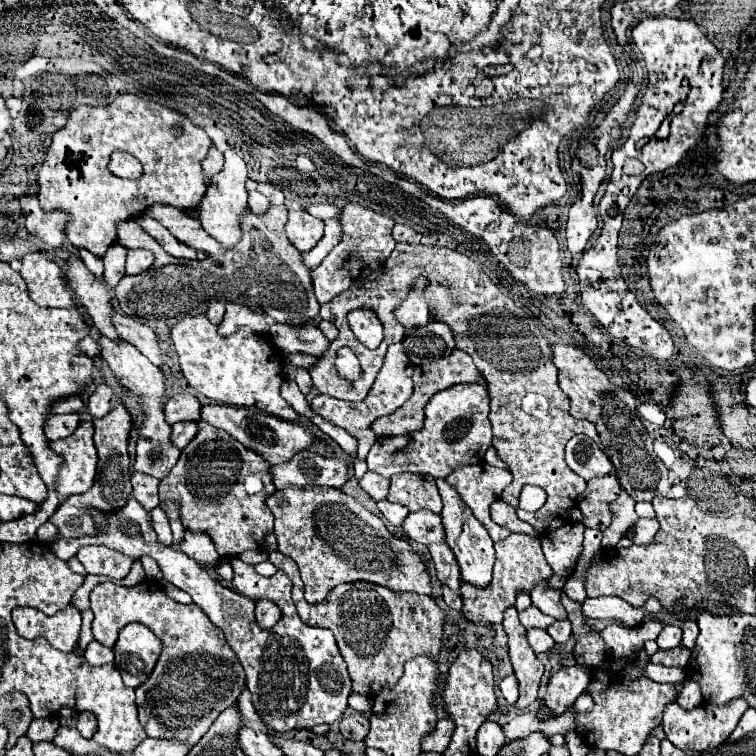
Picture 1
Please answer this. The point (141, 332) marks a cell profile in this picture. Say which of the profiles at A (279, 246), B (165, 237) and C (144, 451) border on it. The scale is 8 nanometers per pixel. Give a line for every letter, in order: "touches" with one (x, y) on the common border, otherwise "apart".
A: touches (125, 314)
B: apart
C: touches (142, 354)

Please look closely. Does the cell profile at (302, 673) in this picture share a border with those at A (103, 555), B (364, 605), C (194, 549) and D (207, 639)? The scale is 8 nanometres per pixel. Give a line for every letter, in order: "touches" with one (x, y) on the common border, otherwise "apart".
A: touches (108, 546)
B: touches (317, 627)
C: touches (189, 555)
D: touches (225, 639)

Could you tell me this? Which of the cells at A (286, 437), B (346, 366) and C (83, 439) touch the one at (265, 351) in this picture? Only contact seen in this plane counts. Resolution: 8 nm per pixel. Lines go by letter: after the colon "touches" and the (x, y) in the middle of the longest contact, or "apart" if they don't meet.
A: touches (258, 410)
B: apart
C: apart

